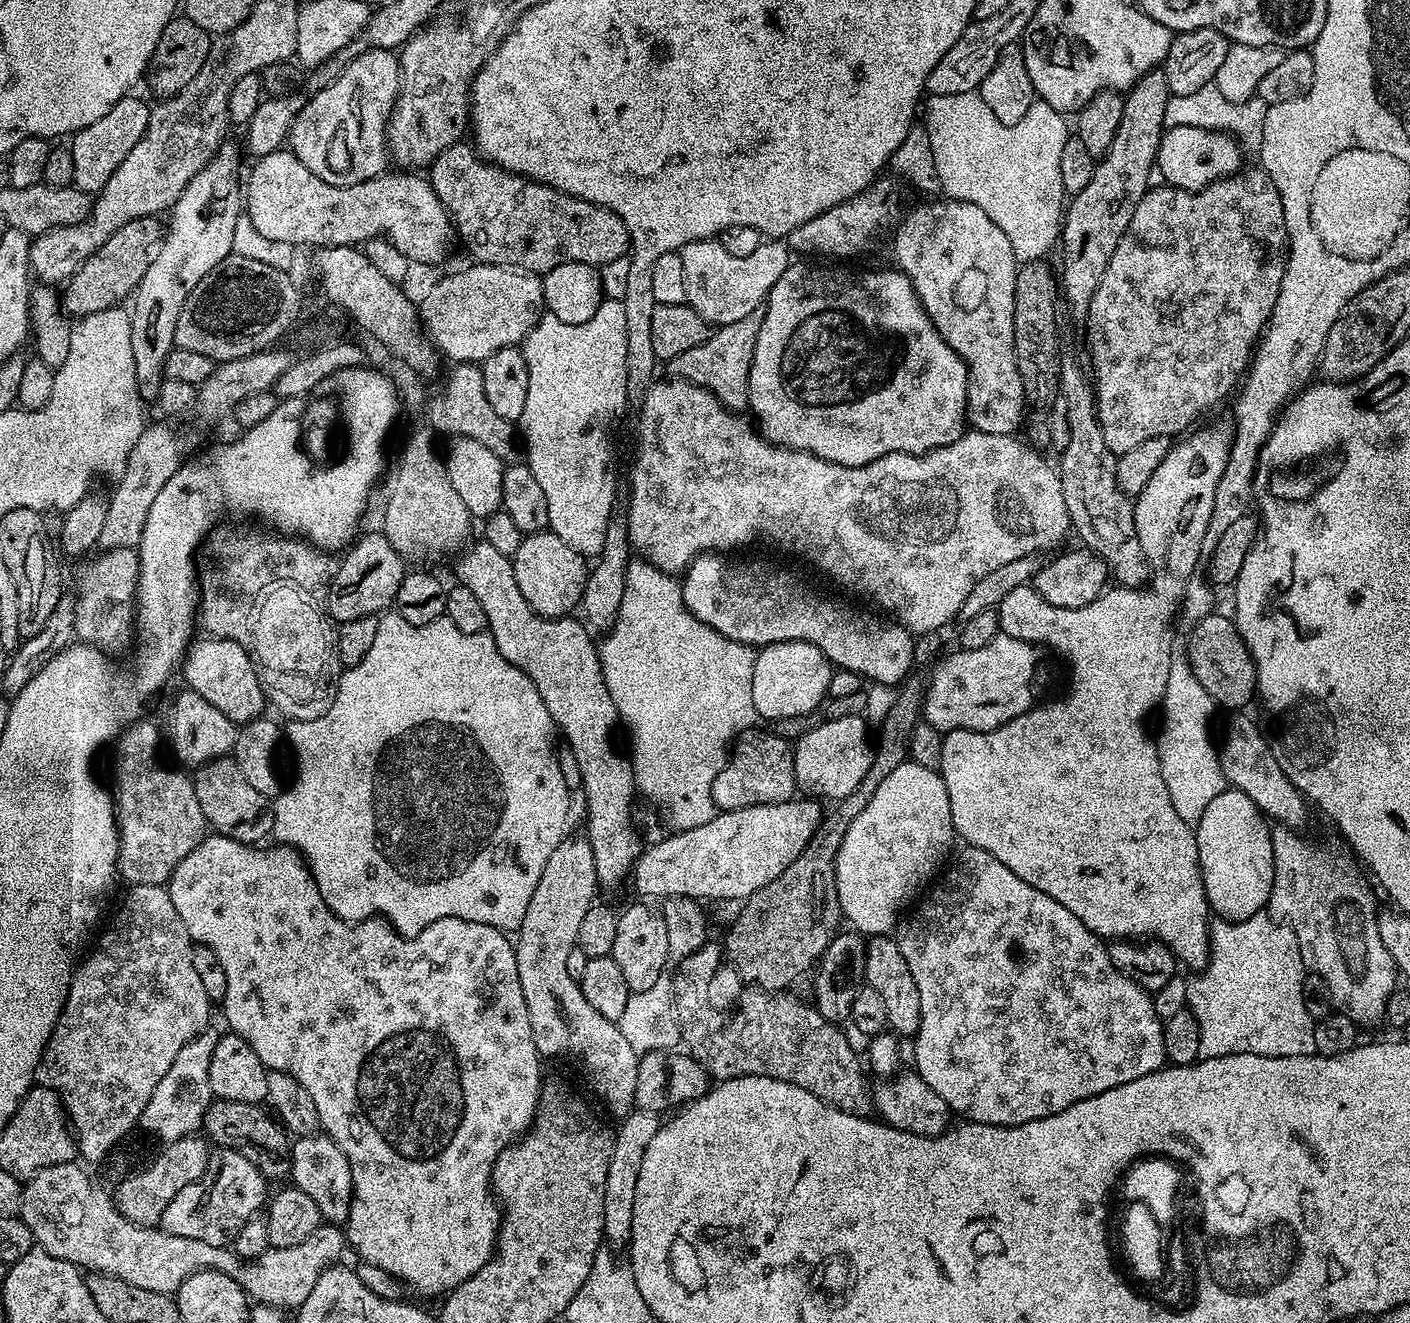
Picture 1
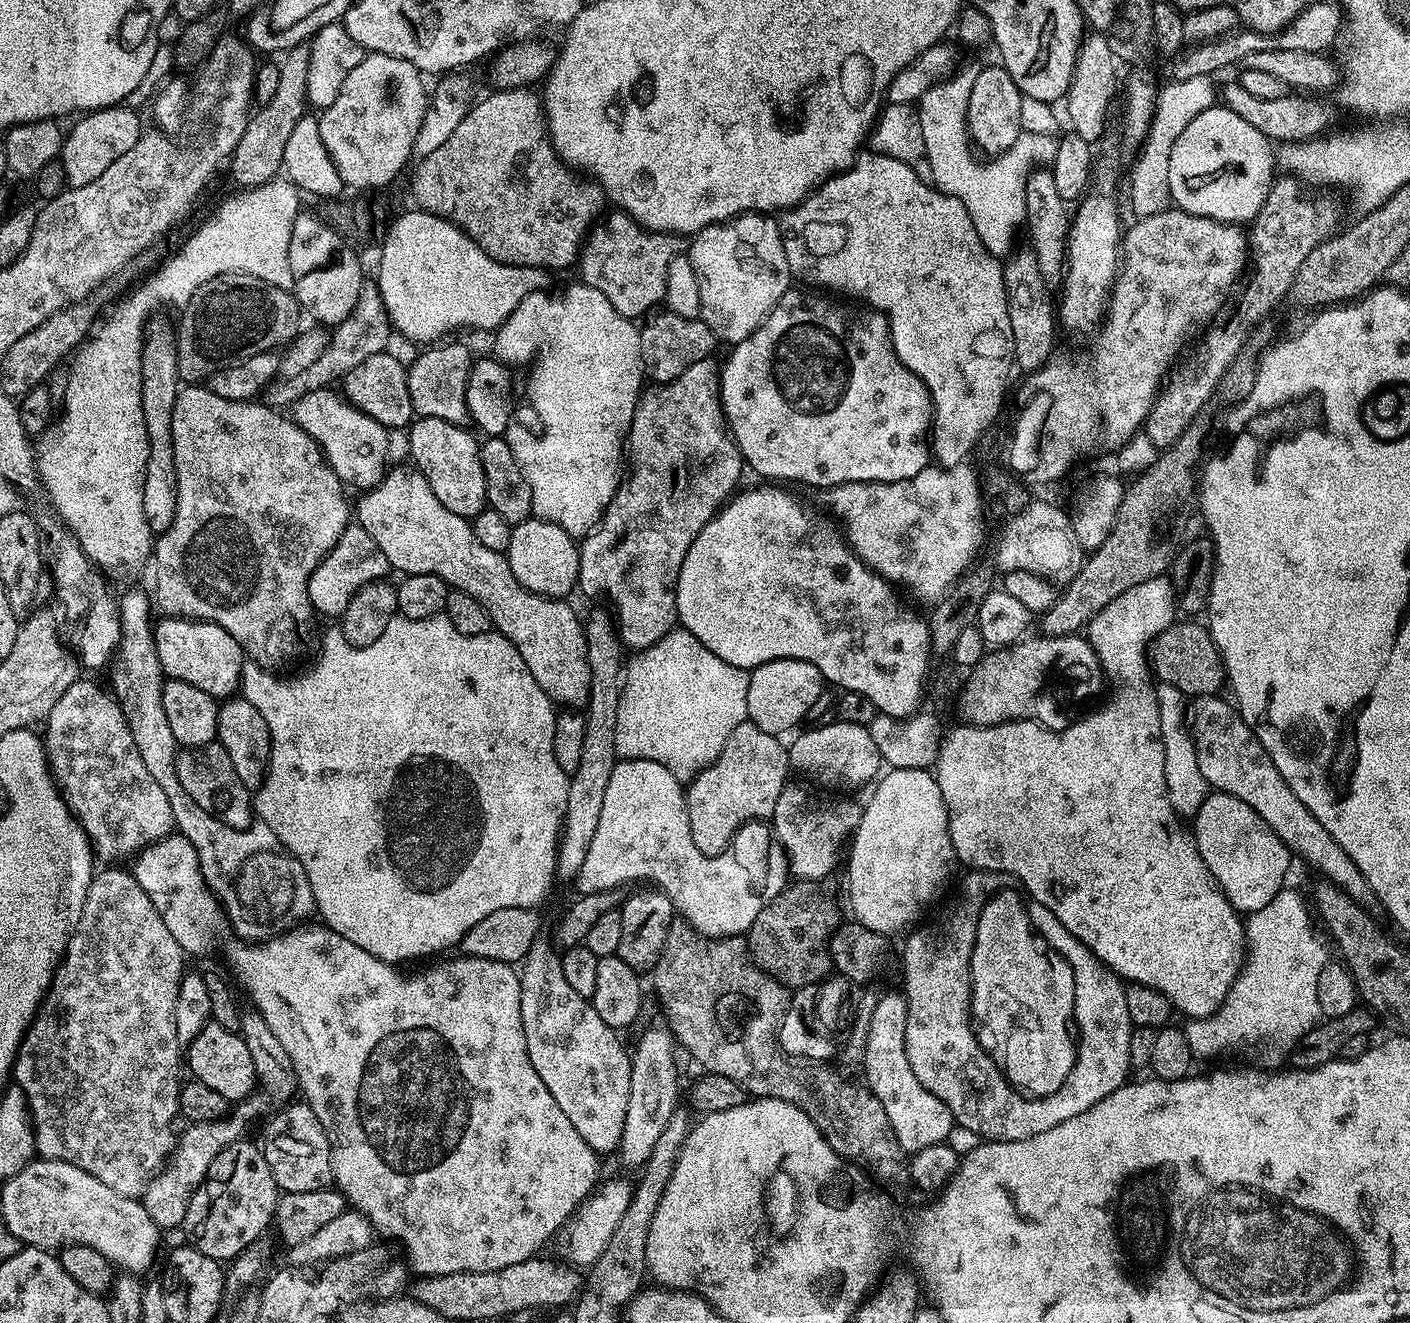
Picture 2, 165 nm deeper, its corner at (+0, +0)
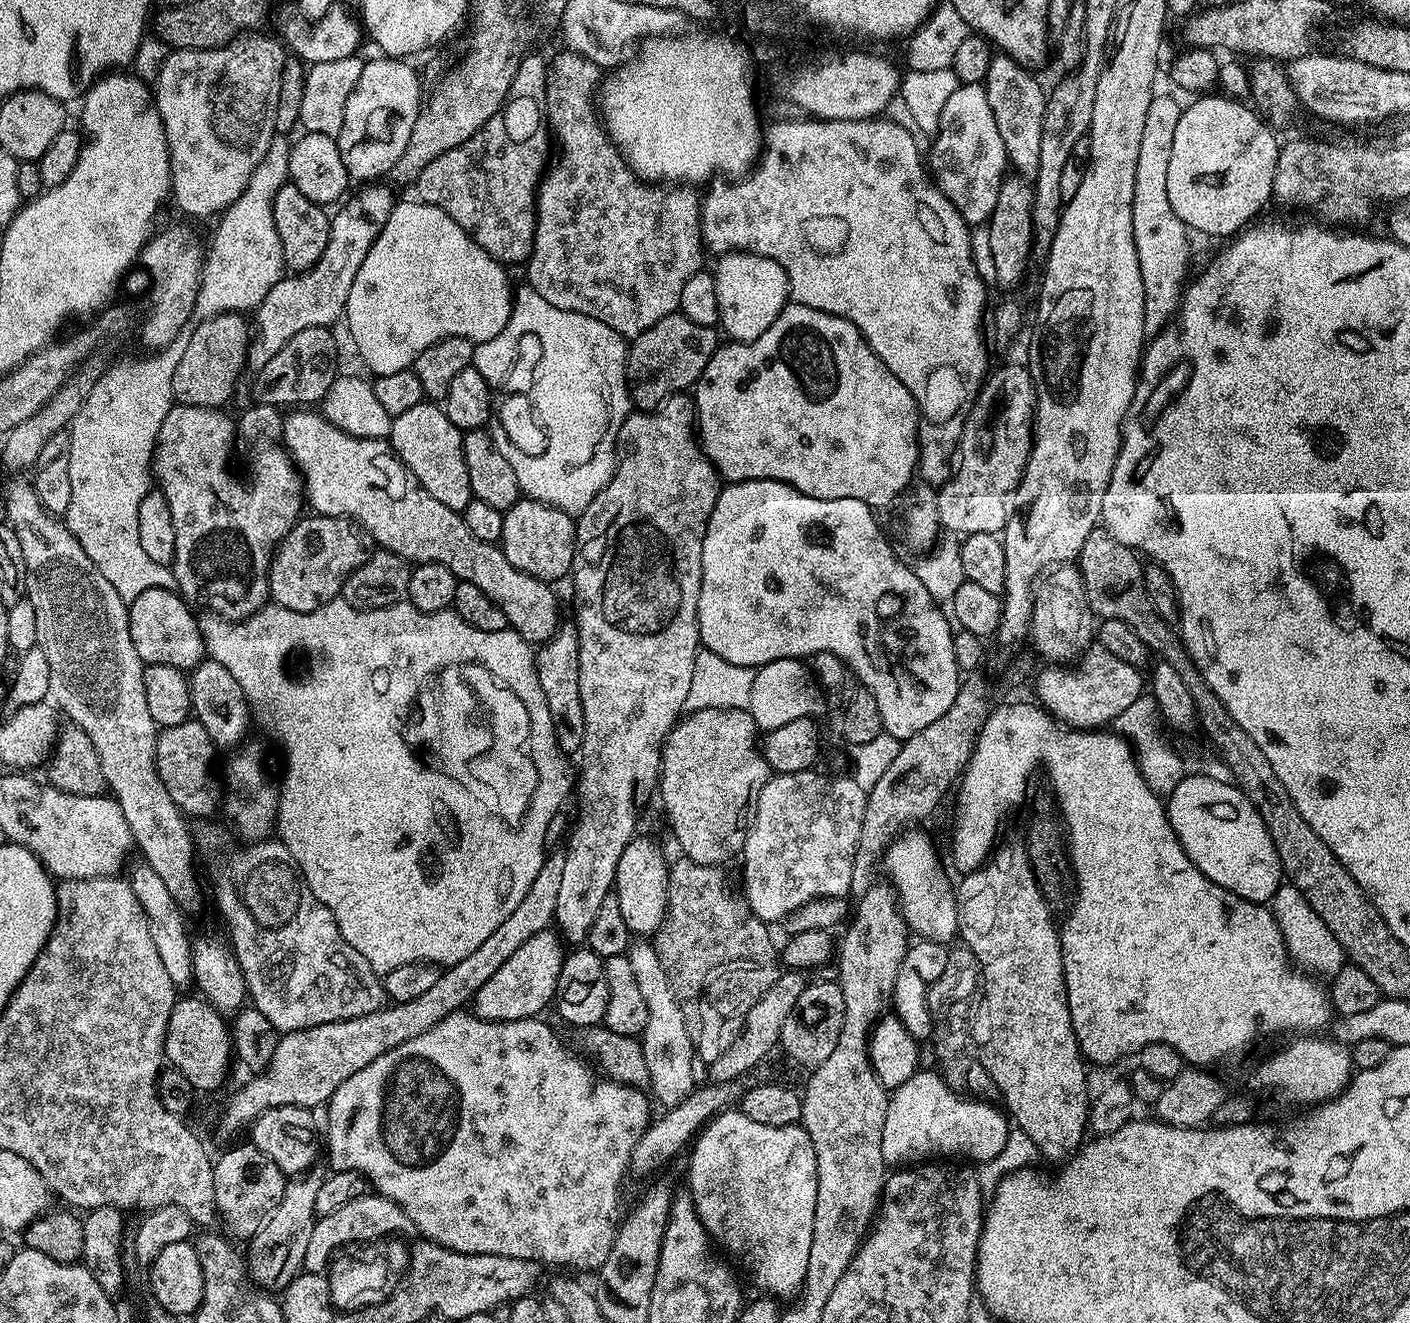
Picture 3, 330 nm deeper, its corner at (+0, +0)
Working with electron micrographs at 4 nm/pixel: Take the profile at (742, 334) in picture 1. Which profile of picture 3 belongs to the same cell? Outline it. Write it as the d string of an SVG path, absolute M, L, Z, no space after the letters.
M677 394L651 410L636 410L622 422L616 439L616 473L612 480L586 510L576 520L576 553L572 559L570 581L576 587L576 617L574 623L580 639L578 654L578 690L582 693L582 714L586 714L586 738L582 738L582 746L578 753L578 796L580 792L580 821L571 829L567 839L568 848L562 866L562 883L558 894L555 927L559 935L569 945L580 946L587 941L590 926L594 926L594 918L602 906L602 898L613 891L618 870L618 858L622 858L622 850L637 835L636 823L640 820L640 804L648 800L648 795L655 793L660 778L660 766L664 751L664 739L673 726L681 719L685 711L684 703L690 694L690 682L694 678L694 662L697 652L701 651L700 631L698 630L698 594L702 590L702 542L706 538L706 526L710 522L710 514L714 510L714 502L718 502L718 494L722 487L720 473L710 463L700 447L698 425L696 423L696 405L693 397L688 394Z

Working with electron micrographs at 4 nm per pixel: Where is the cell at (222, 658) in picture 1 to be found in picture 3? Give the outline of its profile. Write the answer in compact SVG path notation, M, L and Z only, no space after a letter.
M170 588L142 590L138 598L128 604L130 638L134 638L134 650L145 665L161 664L191 670L205 659L204 639L200 633L200 620L195 617L183 596Z

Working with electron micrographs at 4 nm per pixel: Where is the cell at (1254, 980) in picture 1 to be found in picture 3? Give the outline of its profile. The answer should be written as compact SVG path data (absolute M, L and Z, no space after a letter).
M1287 882L1281 883L1272 896L1270 907L1278 922L1278 930L1282 930L1288 958L1297 969L1316 978L1331 978L1338 974L1338 970L1344 968L1344 947L1338 942L1338 938L1334 938L1330 926L1326 926L1326 922L1322 922L1322 918L1314 914L1314 906L1306 902L1302 890Z

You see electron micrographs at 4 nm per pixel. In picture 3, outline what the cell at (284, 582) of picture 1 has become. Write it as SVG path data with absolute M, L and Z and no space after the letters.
M185 404L173 406L170 414L166 414L166 422L162 422L162 430L158 430L156 452L152 456L152 470L155 483L160 483L157 484L158 490L170 506L170 518L174 518L174 558L170 567L172 577L176 580L175 591L179 592L189 605L195 606L197 609L199 609L198 607L205 608L203 610L205 613L220 616L224 620L245 620L269 603L268 570L272 567L276 549L280 547L282 541L288 536L288 531L294 527L297 520L301 519L302 513L305 511L306 491L300 469L293 463L287 451L280 446L268 446L255 453L253 460L256 461L252 464L252 484L240 484L239 478L228 469L228 459L232 456L232 448L234 449L234 424L231 419L228 421L223 416L224 414L223 411L215 408L198 408Z

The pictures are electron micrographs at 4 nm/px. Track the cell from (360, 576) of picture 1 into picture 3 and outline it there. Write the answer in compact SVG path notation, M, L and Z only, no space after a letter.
M305 515L288 531L288 536L274 553L272 567L268 570L268 594L271 603L295 612L309 612L326 606L326 602L337 599L343 593L346 578L350 578L350 574L358 570L373 551L372 535L355 520L347 516Z

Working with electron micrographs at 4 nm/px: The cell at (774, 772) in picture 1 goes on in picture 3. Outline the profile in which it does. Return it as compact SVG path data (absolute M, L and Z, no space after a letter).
M713 708L701 715L696 724L696 729L692 732L692 724L687 718L681 719L672 728L671 734L664 739L664 751L662 753L662 763L660 766L660 778L658 781L658 797L664 803L664 812L668 815L668 824L672 827L672 832L676 835L676 840L680 843L680 848L687 859L703 864L715 864L717 866L727 865L727 860L731 856L739 857L744 851L744 843L748 837L748 831L752 829L752 823L756 816L759 795L762 788L766 786L770 777L770 767L767 758L764 756L761 745L756 742L758 729L751 714L742 708Z

